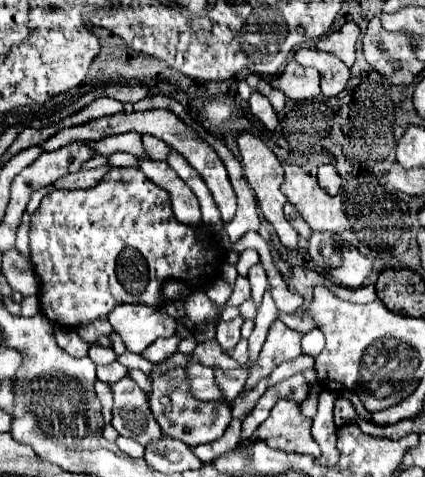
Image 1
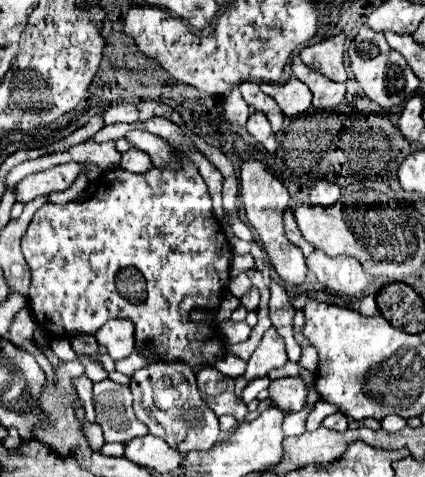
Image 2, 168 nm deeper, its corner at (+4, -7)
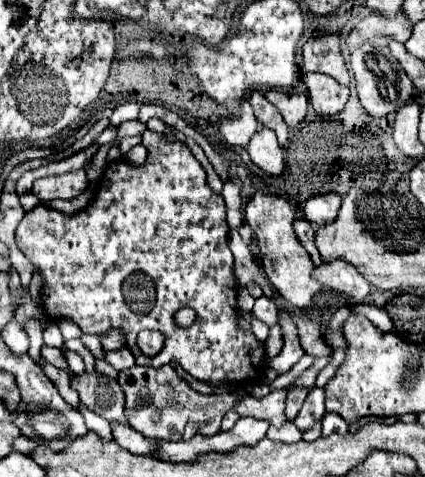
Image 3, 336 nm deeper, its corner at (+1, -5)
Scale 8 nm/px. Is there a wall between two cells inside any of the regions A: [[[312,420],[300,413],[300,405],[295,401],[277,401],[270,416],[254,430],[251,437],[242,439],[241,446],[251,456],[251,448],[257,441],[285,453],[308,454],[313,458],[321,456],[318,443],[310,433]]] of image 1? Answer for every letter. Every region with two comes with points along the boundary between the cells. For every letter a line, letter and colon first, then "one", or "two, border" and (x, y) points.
A: one

